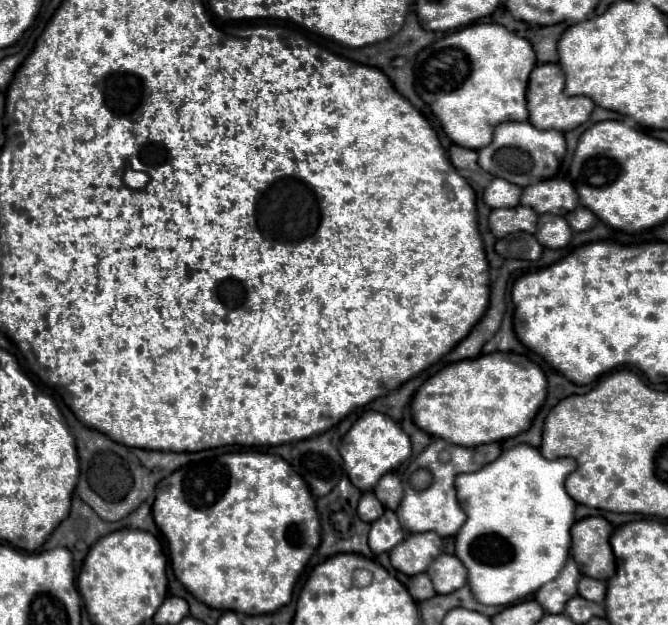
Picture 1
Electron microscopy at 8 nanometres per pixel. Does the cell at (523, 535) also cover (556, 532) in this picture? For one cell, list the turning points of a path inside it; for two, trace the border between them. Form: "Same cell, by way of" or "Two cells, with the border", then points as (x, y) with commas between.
Same cell, by way of (536, 535)

